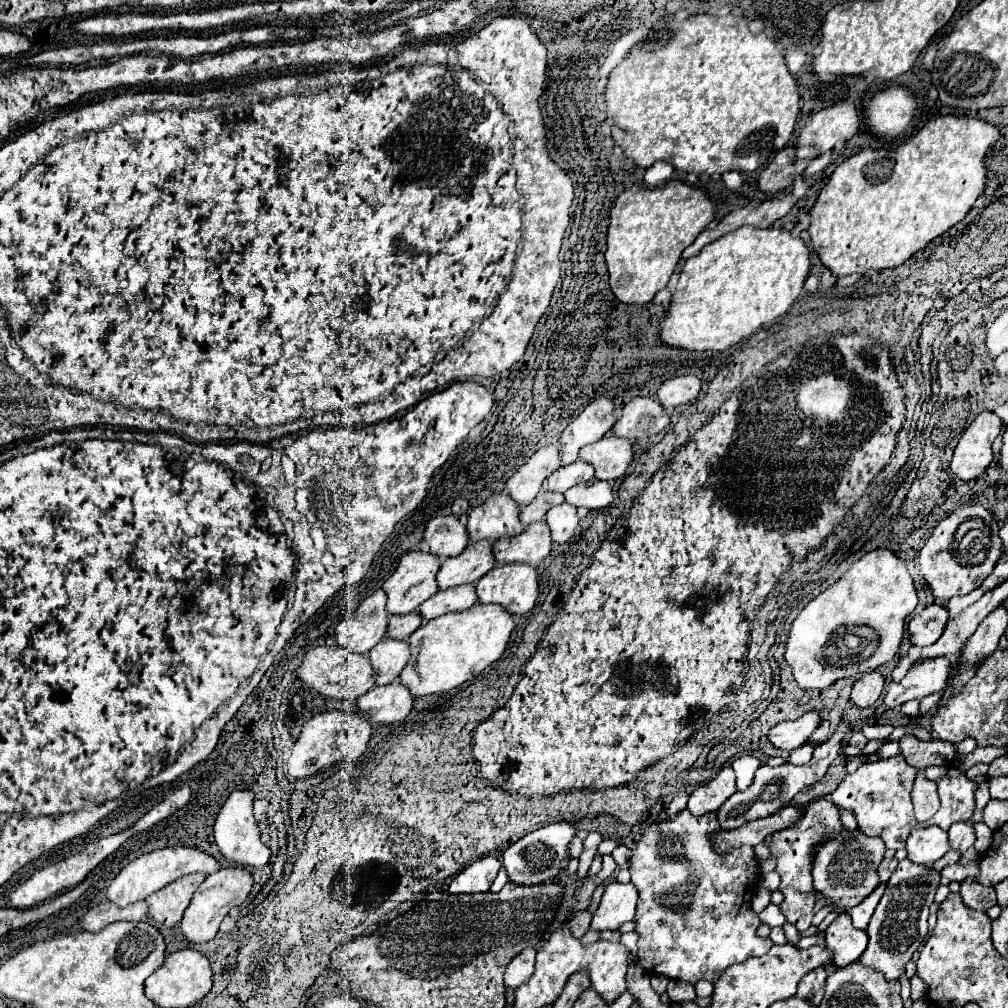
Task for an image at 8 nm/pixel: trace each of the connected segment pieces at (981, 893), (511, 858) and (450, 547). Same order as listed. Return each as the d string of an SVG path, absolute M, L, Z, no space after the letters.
M966 878L962 880L962 888L960 888L962 900L968 908L978 910L978 912L988 912L992 906L996 906L996 892L994 888L986 888L982 884L978 884L974 878Z
M556 822L526 834L510 848L506 848L502 854L502 864L508 872L508 880L522 886L534 886L534 884L554 880L556 876L562 876L570 862L568 850L570 850L570 840L574 836L576 836L576 826L570 822Z
M436 516L426 524L424 542L430 546L434 556L450 558L466 548L468 534L456 516Z

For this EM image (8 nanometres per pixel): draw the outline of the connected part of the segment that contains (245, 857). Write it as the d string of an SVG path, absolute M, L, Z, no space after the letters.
M250 790L232 792L224 802L224 806L220 808L220 814L214 824L214 838L222 856L230 864L242 866L242 868L260 868L260 866L266 866L270 860L270 848L264 846L260 840L260 832L252 814L252 802L254 802L254 794Z

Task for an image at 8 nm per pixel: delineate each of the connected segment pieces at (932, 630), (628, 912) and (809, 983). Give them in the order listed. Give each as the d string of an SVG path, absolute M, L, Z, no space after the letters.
M944 604L926 606L920 614L916 614L908 622L910 642L914 646L930 646L930 644L934 644L942 636L942 630L944 630L946 622L948 622L948 610L946 610Z
M610 882L602 896L602 902L592 918L592 930L618 930L624 922L630 922L636 912L638 892L632 884Z
M816 968L814 972L808 972L800 984L798 984L798 992L796 996L812 1002L814 1006L818 1006L824 998L824 984L826 984L826 976L828 976L828 970L826 968Z

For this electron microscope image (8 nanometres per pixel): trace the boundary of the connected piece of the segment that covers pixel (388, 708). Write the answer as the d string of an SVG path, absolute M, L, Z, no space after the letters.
M400 680L386 686L374 686L358 698L358 716L368 722L400 722L412 710L412 694Z

